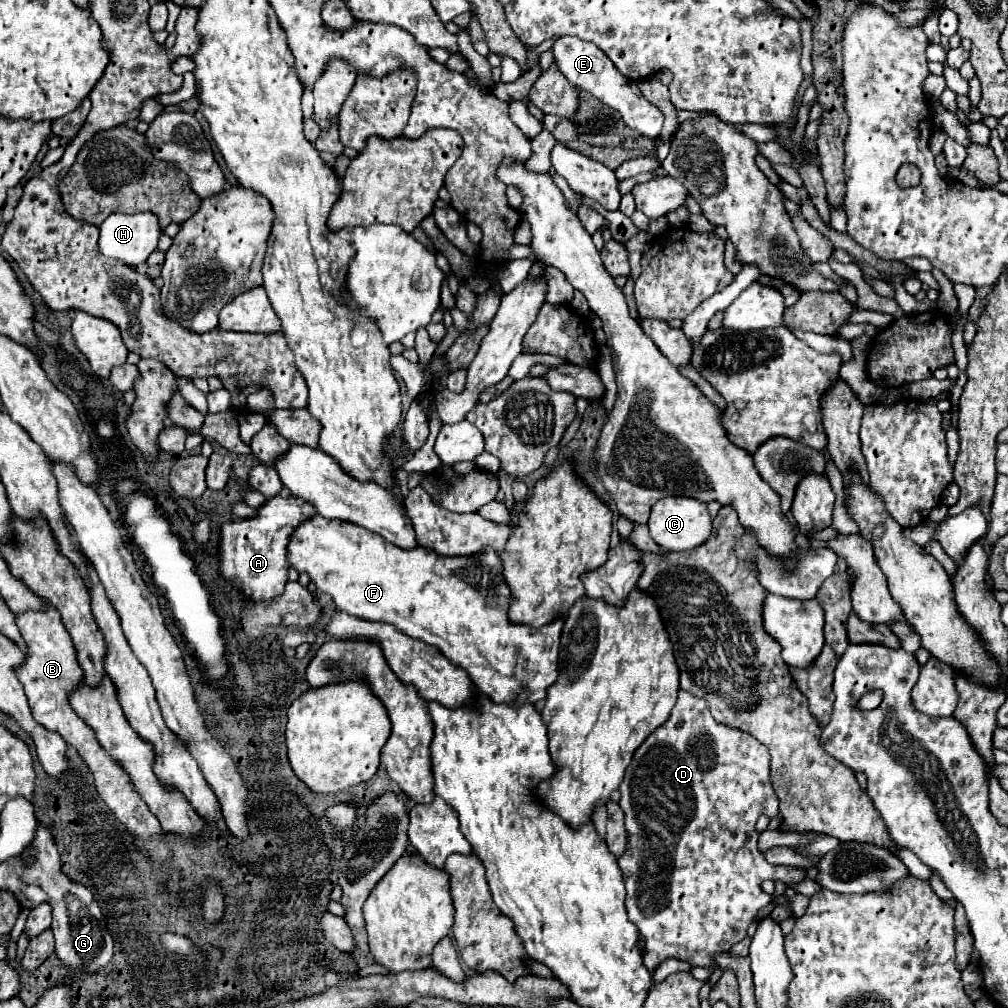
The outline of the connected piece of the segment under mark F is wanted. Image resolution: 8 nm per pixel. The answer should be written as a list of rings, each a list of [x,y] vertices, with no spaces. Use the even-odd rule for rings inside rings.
[[[315,514],[293,530],[287,544],[287,562],[297,572],[307,572],[311,582],[315,582],[321,592],[329,594],[339,610],[371,622],[389,622],[401,632],[437,646],[443,656],[467,670],[481,694],[497,704],[537,702],[547,696],[547,686],[557,680],[557,652],[563,620],[555,620],[537,630],[513,626],[507,620],[509,588],[503,582],[501,558],[493,550],[469,558],[447,558],[419,546],[403,550],[367,528]]]

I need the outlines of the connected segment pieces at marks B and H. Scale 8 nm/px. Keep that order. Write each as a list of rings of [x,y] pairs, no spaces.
[[[43,600],[43,608],[39,612],[29,610],[25,614],[17,614],[15,622],[17,622],[23,642],[27,646],[25,662],[21,666],[17,666],[15,674],[21,680],[21,684],[25,686],[25,694],[27,694],[33,718],[37,722],[41,722],[45,728],[57,730],[63,736],[63,740],[79,752],[79,756],[87,762],[89,770],[95,776],[95,786],[97,786],[99,796],[113,810],[113,814],[125,824],[125,828],[133,836],[139,838],[139,844],[143,844],[155,860],[167,860],[169,850],[159,840],[161,824],[151,814],[151,810],[145,806],[145,802],[141,802],[141,796],[137,794],[135,786],[131,784],[129,774],[125,774],[125,770],[121,770],[121,766],[117,766],[117,762],[113,762],[109,758],[109,754],[105,754],[105,750],[101,750],[101,744],[97,742],[97,736],[93,734],[93,730],[89,730],[89,724],[83,718],[79,718],[67,702],[67,692],[83,680],[83,670],[77,664],[75,646],[71,642],[67,628],[61,622],[59,612],[51,606],[51,602]]]
[[[151,212],[111,214],[99,228],[99,252],[107,258],[117,258],[127,266],[145,262],[163,234],[157,216]]]

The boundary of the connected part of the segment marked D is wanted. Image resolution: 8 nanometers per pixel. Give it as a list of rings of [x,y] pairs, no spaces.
[[[679,690],[679,700],[671,712],[671,716],[667,718],[665,724],[661,724],[633,754],[633,760],[625,772],[625,778],[619,786],[621,792],[621,802],[619,806],[625,812],[625,828],[627,828],[627,852],[619,858],[619,866],[623,872],[623,880],[625,880],[625,888],[627,888],[627,898],[625,898],[625,908],[629,914],[629,920],[639,928],[639,932],[645,938],[645,950],[643,950],[643,962],[647,966],[649,972],[653,972],[657,968],[659,962],[667,960],[667,958],[677,958],[683,962],[689,962],[691,966],[703,966],[709,970],[715,970],[715,958],[721,952],[729,952],[731,946],[735,946],[737,942],[741,942],[747,936],[747,928],[749,924],[755,920],[755,916],[771,902],[771,896],[765,894],[761,890],[761,882],[773,878],[773,881],[780,880],[786,884],[796,883],[805,876],[807,872],[801,868],[789,868],[789,866],[773,866],[765,860],[765,856],[757,850],[757,838],[759,832],[755,830],[755,820],[761,814],[767,816],[779,816],[779,800],[773,792],[771,780],[769,780],[769,750],[755,740],[751,734],[725,726],[721,722],[717,722],[711,712],[709,706],[703,698],[697,698],[695,694],[689,694],[687,690]]]

